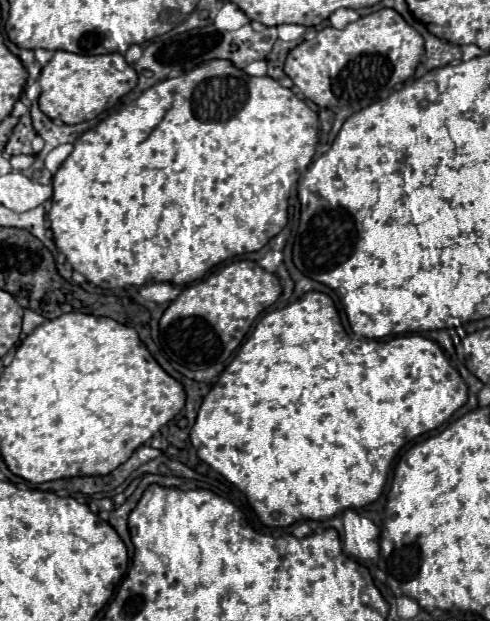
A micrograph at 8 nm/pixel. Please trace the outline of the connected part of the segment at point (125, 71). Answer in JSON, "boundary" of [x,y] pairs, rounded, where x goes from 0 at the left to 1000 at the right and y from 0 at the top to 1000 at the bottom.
{"boundary":[[[112,82],[108,95],[84,111],[80,137],[84,179],[104,192],[153,201],[165,195],[194,192],[210,179],[227,176],[259,147],[280,137],[280,118],[243,85],[157,89],[141,82]]]}

